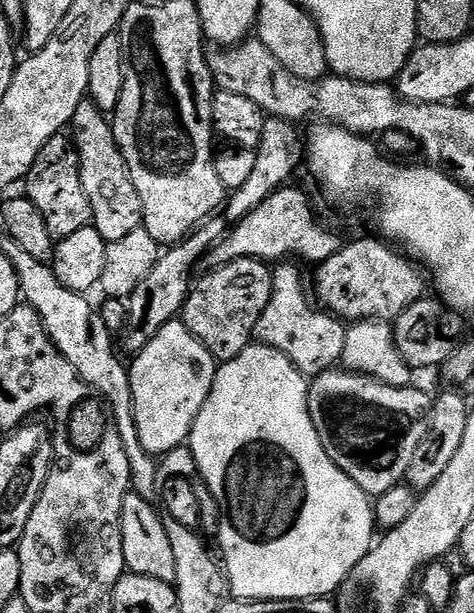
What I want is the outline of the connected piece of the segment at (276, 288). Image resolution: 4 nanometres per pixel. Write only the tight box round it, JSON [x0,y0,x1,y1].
[254,260,346,380]

